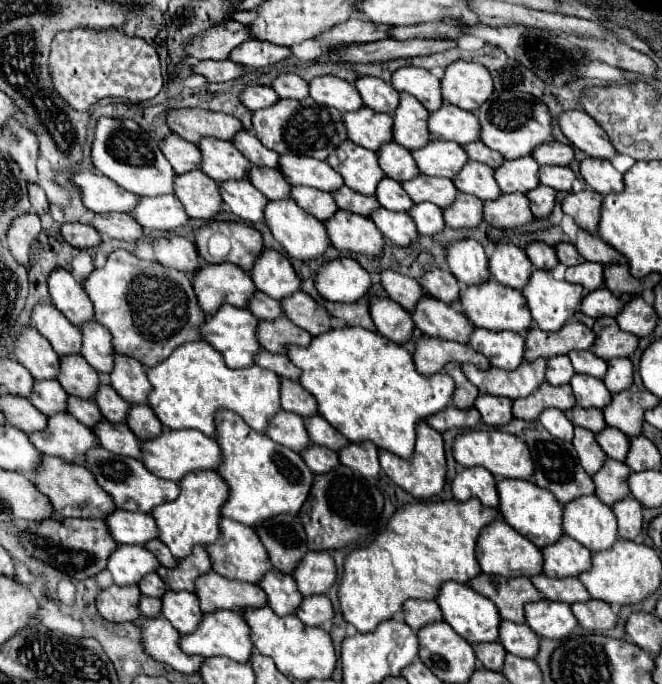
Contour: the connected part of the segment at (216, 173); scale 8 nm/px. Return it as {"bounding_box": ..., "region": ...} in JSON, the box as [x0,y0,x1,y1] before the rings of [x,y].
{"bounding_box":[199,138,251,182],"region":[[[205,138],[199,144],[199,150],[203,154],[201,170],[211,176],[217,182],[227,180],[247,180],[251,162],[241,156],[241,152],[225,140],[217,138]]]}

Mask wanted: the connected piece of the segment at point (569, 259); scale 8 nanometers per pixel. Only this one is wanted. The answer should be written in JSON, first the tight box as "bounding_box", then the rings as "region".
{"bounding_box":[555,242,585,266],"region":[[[561,242],[561,244],[555,246],[555,250],[557,250],[559,262],[565,264],[565,266],[575,266],[575,264],[583,264],[585,262],[585,258],[577,252],[577,248],[573,248],[571,242]]]}

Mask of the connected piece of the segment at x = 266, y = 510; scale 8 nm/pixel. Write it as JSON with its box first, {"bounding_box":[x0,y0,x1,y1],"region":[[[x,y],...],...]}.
{"bounding_box":[217,412,315,526],"region":[[[217,412],[217,432],[217,442],[223,450],[221,476],[231,490],[229,504],[221,510],[223,516],[245,526],[259,526],[277,514],[299,516],[315,480],[315,472],[305,460],[297,452],[273,442],[267,434],[253,432],[233,412]]]}

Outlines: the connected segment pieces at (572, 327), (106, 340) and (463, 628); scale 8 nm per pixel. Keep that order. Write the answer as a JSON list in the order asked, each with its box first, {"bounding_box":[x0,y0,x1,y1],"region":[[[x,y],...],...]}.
[{"bounding_box":[525,320,595,362],"region":[[[571,320],[561,328],[561,332],[541,332],[539,328],[531,328],[525,336],[525,360],[533,362],[537,358],[553,358],[561,354],[569,354],[571,350],[589,350],[593,346],[595,334],[585,324]]]},{"bounding_box":[81,322,115,374],"region":[[[89,322],[81,326],[83,332],[83,350],[81,356],[99,372],[109,374],[115,366],[115,350],[113,350],[113,336],[111,332],[97,324]]]},{"bounding_box":[437,582,501,646],"region":[[[445,582],[441,586],[439,596],[437,596],[437,604],[443,610],[445,622],[451,624],[455,628],[455,632],[459,636],[463,636],[471,646],[479,646],[479,644],[485,644],[485,642],[497,642],[501,616],[499,616],[499,610],[495,608],[495,604],[489,598],[477,594],[473,588],[469,588],[465,584]]]}]

